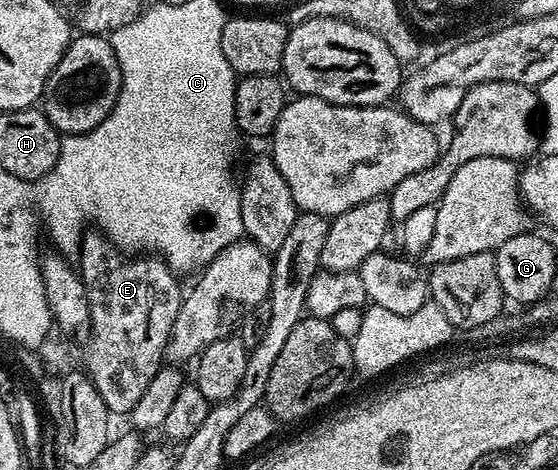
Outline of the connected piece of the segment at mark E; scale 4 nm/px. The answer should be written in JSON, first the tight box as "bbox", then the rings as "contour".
{"bbox":[77,233,184,417],"contour":[[[102,233],[91,234],[84,234],[83,242],[80,243],[77,252],[77,258],[79,258],[79,263],[77,259],[77,270],[83,277],[83,284],[89,297],[89,313],[93,322],[95,322],[95,339],[94,342],[91,342],[90,358],[85,364],[85,374],[97,389],[97,393],[101,393],[101,401],[105,401],[108,412],[112,416],[123,415],[123,417],[127,417],[130,416],[133,405],[137,405],[137,401],[141,401],[141,393],[145,393],[145,389],[149,389],[149,381],[153,381],[153,377],[158,373],[160,367],[164,366],[167,342],[171,336],[173,321],[177,321],[179,306],[183,304],[184,292],[179,291],[179,283],[175,280],[178,279],[176,272],[172,271],[162,259],[158,257],[125,257],[124,252],[116,247],[106,235]]]}

